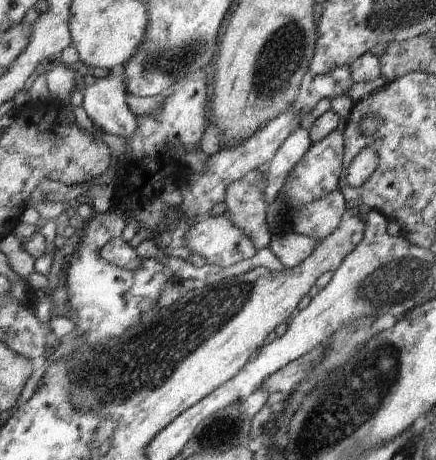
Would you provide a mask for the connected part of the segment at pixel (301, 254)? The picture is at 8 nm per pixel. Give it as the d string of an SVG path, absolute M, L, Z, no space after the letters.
M276 232L271 235L268 248L280 260L284 269L291 269L305 261L317 245L313 238L294 233Z

